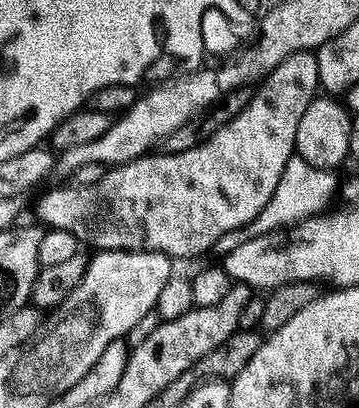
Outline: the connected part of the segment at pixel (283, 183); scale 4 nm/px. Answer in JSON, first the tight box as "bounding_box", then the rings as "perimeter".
{"bounding_box":[212,156,339,256],"perimeter":[[[296,156],[287,160],[287,168],[283,168],[283,176],[279,176],[279,185],[275,192],[271,192],[271,200],[243,228],[235,228],[227,232],[227,236],[219,236],[219,240],[213,245],[212,253],[223,256],[231,252],[231,248],[239,248],[239,244],[247,244],[247,240],[255,240],[255,236],[263,236],[272,230],[284,230],[286,226],[293,226],[296,222],[302,222],[305,218],[312,218],[314,214],[320,214],[325,206],[339,194],[338,175],[331,170],[315,168],[315,164],[307,164],[307,160]]]}

